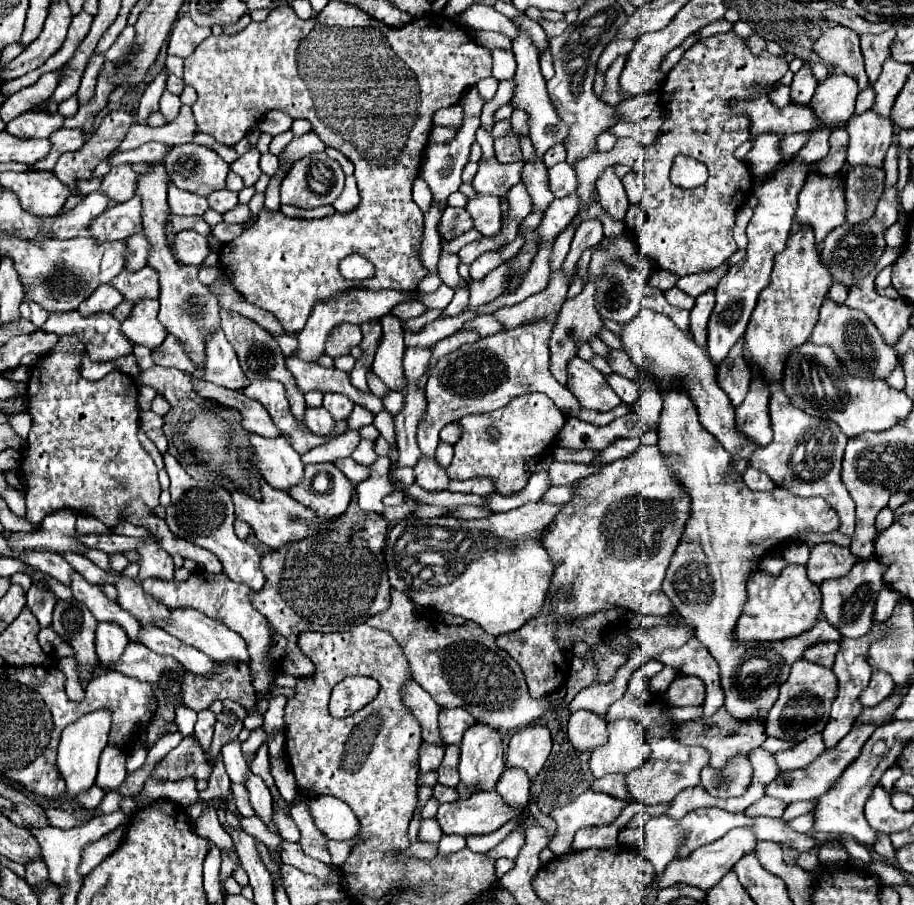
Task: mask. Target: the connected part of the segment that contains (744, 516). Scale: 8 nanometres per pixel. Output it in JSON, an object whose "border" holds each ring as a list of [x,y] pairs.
{"border":[[[671,388],[661,392],[663,396],[663,410],[661,410],[661,420],[659,420],[659,450],[667,456],[679,454],[683,460],[669,460],[671,470],[675,472],[679,484],[683,490],[691,496],[691,518],[687,520],[687,528],[683,532],[683,540],[679,548],[675,550],[675,556],[671,560],[671,566],[667,570],[667,576],[663,580],[663,592],[671,598],[675,610],[683,620],[691,620],[697,630],[697,640],[711,652],[711,656],[717,660],[719,670],[721,670],[721,686],[725,692],[725,708],[735,720],[753,720],[753,718],[763,718],[775,704],[779,696],[779,686],[787,680],[789,670],[793,662],[803,658],[803,652],[815,644],[839,640],[839,632],[835,628],[827,626],[827,620],[819,618],[819,624],[811,628],[811,632],[805,632],[803,636],[789,638],[775,642],[775,648],[765,646],[765,644],[755,644],[763,646],[765,652],[755,652],[755,658],[765,658],[765,660],[775,660],[777,668],[741,668],[745,656],[749,654],[747,648],[749,644],[741,644],[735,640],[733,632],[737,626],[739,616],[743,614],[743,606],[747,602],[747,578],[753,570],[753,564],[761,560],[765,554],[775,550],[779,544],[793,542],[799,534],[829,534],[839,530],[839,516],[837,512],[823,500],[823,498],[801,498],[791,494],[787,488],[775,488],[773,492],[753,492],[743,484],[743,478],[731,470],[731,456],[723,450],[723,446],[711,436],[707,430],[703,430],[697,408],[683,388]]]}

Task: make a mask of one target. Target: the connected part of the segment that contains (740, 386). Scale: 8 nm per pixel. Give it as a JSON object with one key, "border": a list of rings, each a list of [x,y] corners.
{"border":[[[739,338],[735,348],[731,348],[731,352],[727,354],[727,360],[723,360],[723,364],[717,368],[717,382],[727,392],[733,406],[739,406],[745,400],[751,380],[751,368],[745,360],[743,346],[745,338]]]}

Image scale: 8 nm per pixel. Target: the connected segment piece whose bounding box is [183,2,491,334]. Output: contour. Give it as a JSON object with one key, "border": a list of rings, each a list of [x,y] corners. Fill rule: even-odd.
{"border":[[[329,2],[319,14],[315,14],[309,20],[301,20],[299,16],[295,16],[293,8],[289,4],[281,4],[277,8],[273,8],[269,12],[269,16],[263,22],[251,22],[245,30],[241,30],[239,34],[233,36],[209,36],[205,38],[197,50],[185,58],[185,84],[193,86],[197,90],[197,102],[193,104],[193,114],[195,114],[195,122],[199,126],[201,132],[213,136],[217,142],[225,144],[225,146],[235,146],[239,140],[245,138],[245,134],[253,128],[253,122],[259,122],[263,118],[265,112],[269,110],[281,110],[285,114],[289,114],[293,120],[295,118],[305,118],[313,124],[313,132],[317,132],[317,136],[327,144],[337,148],[339,152],[343,152],[355,166],[355,178],[357,178],[357,186],[360,194],[359,206],[351,212],[335,212],[331,216],[325,218],[313,218],[313,220],[305,220],[305,218],[289,218],[283,212],[269,212],[267,208],[263,208],[259,212],[259,220],[255,222],[253,228],[245,230],[239,238],[235,238],[231,244],[225,244],[219,250],[219,262],[221,268],[225,272],[225,276],[229,278],[229,284],[253,306],[265,308],[271,314],[275,314],[275,318],[281,322],[281,326],[287,332],[295,332],[299,334],[311,314],[311,308],[315,306],[315,300],[327,300],[337,292],[349,290],[349,288],[369,288],[369,290],[381,290],[383,286],[389,286],[393,290],[403,290],[403,292],[415,292],[419,282],[429,274],[429,270],[421,264],[421,236],[423,236],[423,212],[419,210],[419,206],[413,202],[411,198],[411,186],[415,182],[415,178],[419,176],[419,162],[421,162],[421,154],[423,148],[427,146],[429,140],[429,132],[433,128],[433,114],[441,108],[449,108],[453,104],[459,104],[463,92],[477,84],[481,78],[491,76],[491,50],[483,48],[481,44],[475,44],[475,38],[471,38],[467,34],[467,30],[459,24],[455,24],[451,18],[443,18],[443,14],[433,14],[433,16],[425,16],[425,20],[413,20],[411,24],[405,24],[401,28],[391,28],[385,26],[383,22],[367,16],[365,12],[361,12],[359,8],[345,4],[345,2]],[[349,254],[359,254],[363,258],[367,258],[373,266],[375,266],[375,276],[367,278],[367,280],[345,280],[339,274],[339,262],[349,256]]]}

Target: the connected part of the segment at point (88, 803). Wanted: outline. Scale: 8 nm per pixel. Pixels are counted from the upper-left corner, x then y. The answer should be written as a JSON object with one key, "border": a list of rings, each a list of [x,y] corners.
{"border":[[[93,784],[87,792],[81,792],[75,800],[77,800],[79,804],[83,804],[85,808],[97,808],[97,806],[101,804],[103,796],[105,796],[105,792],[103,792],[97,784]]]}

